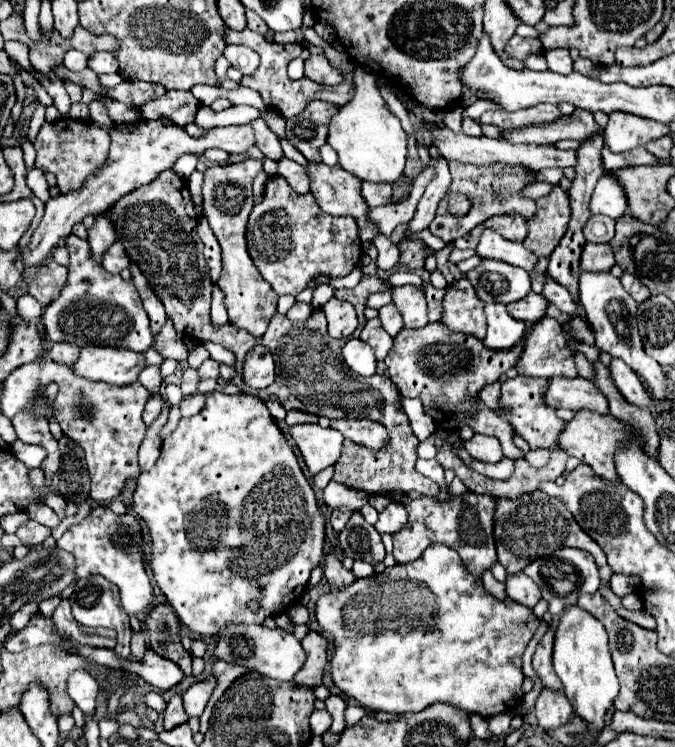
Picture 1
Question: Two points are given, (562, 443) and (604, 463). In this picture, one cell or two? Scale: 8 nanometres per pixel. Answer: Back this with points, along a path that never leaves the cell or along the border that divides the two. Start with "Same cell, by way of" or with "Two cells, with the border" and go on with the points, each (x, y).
Same cell, by way of (599, 455)

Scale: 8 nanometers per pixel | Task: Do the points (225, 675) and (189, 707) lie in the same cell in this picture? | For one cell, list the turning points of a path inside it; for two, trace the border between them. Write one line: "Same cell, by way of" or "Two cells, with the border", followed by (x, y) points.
Two cells, with the border (199, 719), (199, 717), (202, 715), (202, 712), (205, 710), (209, 697), (212, 695), (212, 692), (216, 687), (216, 679), (211, 675)

